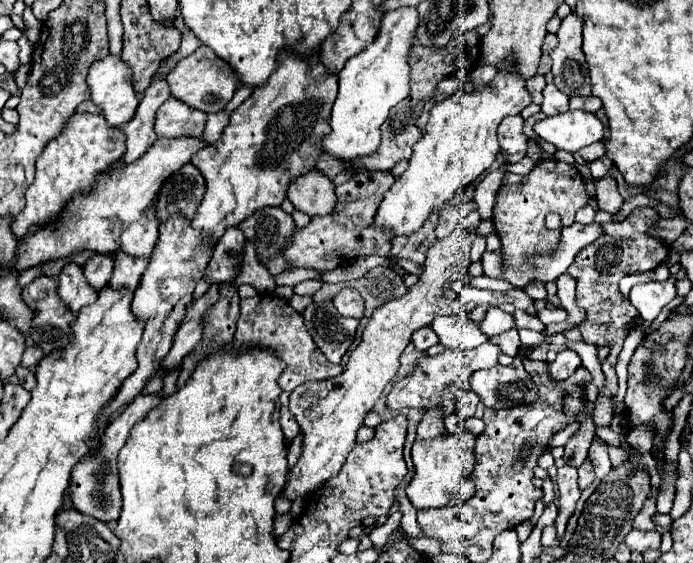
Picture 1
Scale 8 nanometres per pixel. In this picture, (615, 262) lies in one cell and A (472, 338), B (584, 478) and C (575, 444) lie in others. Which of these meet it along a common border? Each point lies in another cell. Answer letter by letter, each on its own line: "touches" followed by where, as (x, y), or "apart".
A: apart
B: apart
C: touches (594, 420)

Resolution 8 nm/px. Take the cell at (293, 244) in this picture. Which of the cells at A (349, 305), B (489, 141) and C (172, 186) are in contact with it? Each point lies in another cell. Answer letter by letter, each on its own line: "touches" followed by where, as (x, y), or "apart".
A: apart
B: touches (378, 208)
C: apart

